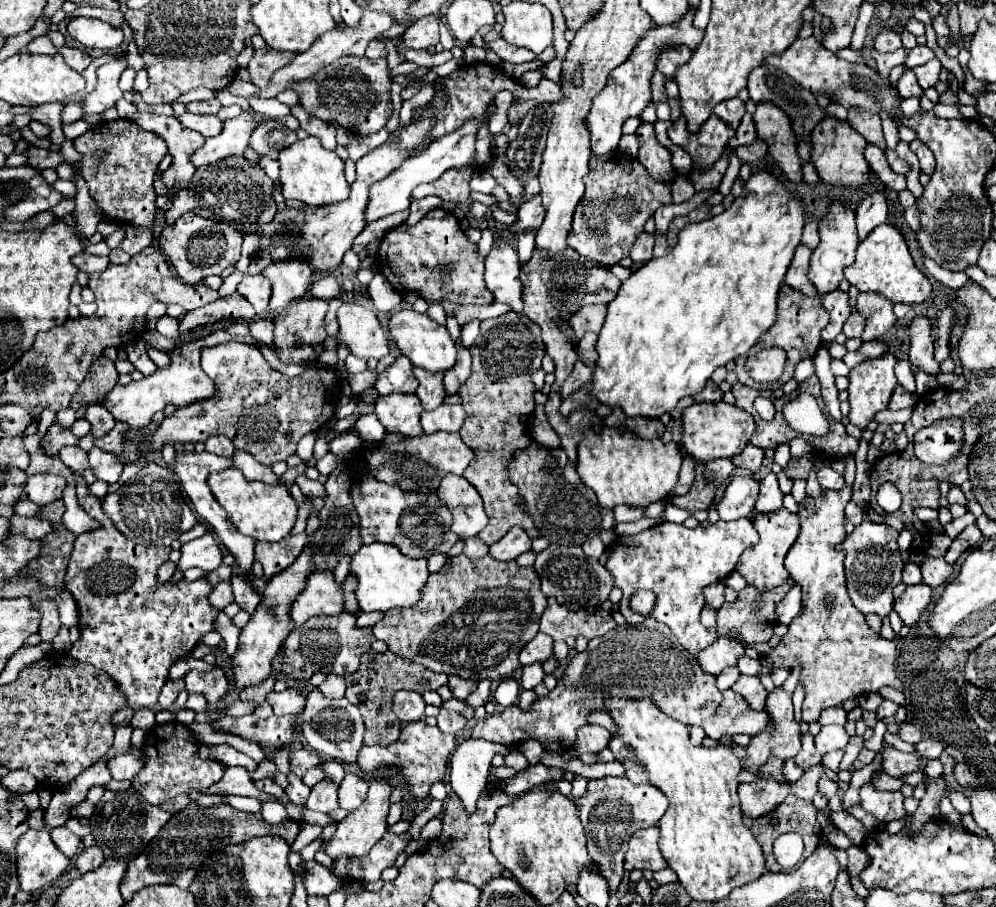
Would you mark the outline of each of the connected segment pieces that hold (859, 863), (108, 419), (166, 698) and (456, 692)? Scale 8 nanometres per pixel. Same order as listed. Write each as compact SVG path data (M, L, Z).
M853 846L853 848L847 850L847 856L849 856L847 870L849 870L851 876L857 876L867 866L867 854L861 846Z
M89 406L85 412L85 420L89 420L91 424L91 434L95 438L105 436L113 426L115 426L115 418L113 414L109 414L109 410L105 406Z
M167 680L163 690L161 690L161 696L159 696L159 706L169 710L173 708L173 702L177 698L177 694L185 688L185 682L183 680Z
M449 676L449 682L447 686L451 688L453 692L453 698L459 698L459 700L465 700L473 690L475 690L475 682L469 682L469 680L463 680L463 678L457 678L457 676Z

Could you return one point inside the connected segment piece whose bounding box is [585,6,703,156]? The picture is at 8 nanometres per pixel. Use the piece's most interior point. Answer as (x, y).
(628, 91)

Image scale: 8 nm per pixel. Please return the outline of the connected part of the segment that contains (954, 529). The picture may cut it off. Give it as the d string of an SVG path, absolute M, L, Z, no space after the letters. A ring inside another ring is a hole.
M965 514L965 516L961 516L961 518L953 518L949 524L945 524L943 528L945 528L945 534L949 536L949 538L955 538L965 526L969 526L969 524L973 524L975 522L975 516L973 514Z

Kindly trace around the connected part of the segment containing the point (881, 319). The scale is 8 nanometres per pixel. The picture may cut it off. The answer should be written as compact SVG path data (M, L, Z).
M859 294L857 312L867 320L861 340L879 340L897 322L897 316L893 312L893 302L889 302L881 294Z

